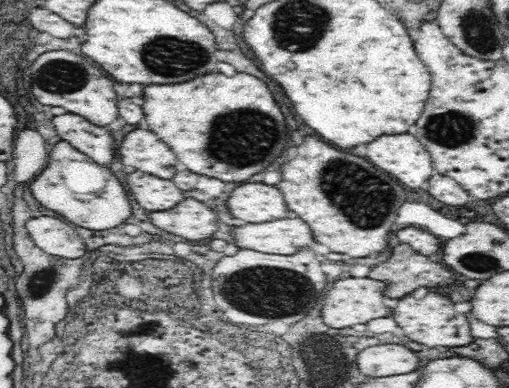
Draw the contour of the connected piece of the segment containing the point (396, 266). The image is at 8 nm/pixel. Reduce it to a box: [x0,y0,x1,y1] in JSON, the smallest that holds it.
[368,245,458,299]

